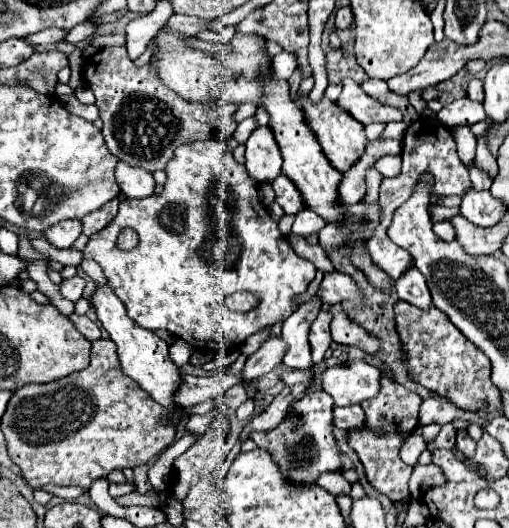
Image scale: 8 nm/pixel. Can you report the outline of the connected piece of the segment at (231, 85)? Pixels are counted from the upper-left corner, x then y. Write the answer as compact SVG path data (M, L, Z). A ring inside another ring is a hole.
M167 28L159 30L153 38L153 68L157 70L161 82L181 98L197 104L215 100L217 104L231 102L239 106L243 102L251 102L257 108L263 106L269 114L269 128L283 156L283 174L291 178L299 188L305 206L315 210L327 222L337 222L343 218L345 210L337 206L337 186L341 182L341 172L333 170L333 166L329 166L329 160L323 156L321 144L309 128L303 110L289 96L287 80L273 80L271 56L265 50L265 38L257 38L257 34L241 34L235 30L235 36L231 40L231 54L227 56L217 56L193 48L187 44L187 38L187 34L171 32Z

